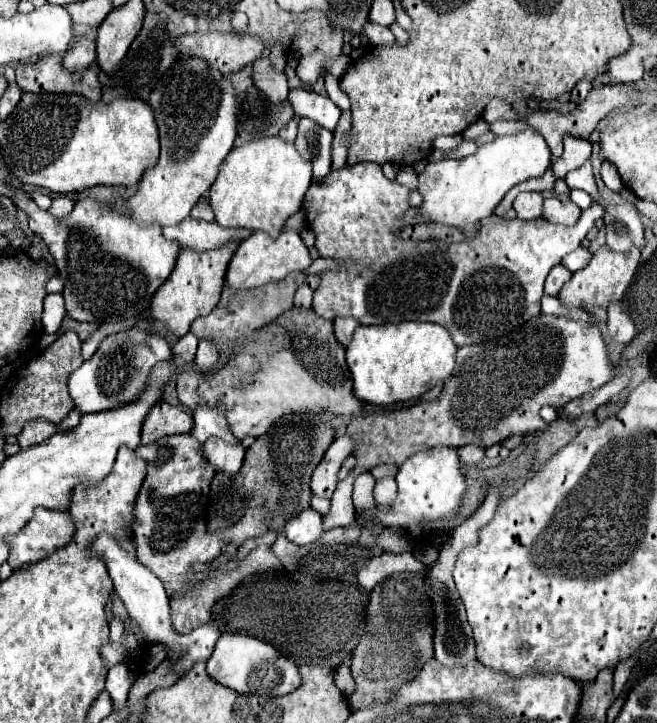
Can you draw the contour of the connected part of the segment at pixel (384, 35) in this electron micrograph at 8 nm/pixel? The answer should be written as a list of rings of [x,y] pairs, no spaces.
[[[366,23],[364,25],[364,33],[370,39],[370,45],[392,45],[394,43],[394,35],[388,27],[384,25],[376,25],[376,23]]]

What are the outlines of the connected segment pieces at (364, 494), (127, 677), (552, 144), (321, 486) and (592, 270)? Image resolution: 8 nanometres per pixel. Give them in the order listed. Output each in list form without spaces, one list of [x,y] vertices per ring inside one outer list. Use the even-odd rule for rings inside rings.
[[[368,471],[356,477],[356,481],[354,481],[354,495],[352,495],[356,511],[360,511],[360,509],[366,509],[366,507],[372,507],[372,505],[376,505],[374,497],[372,497],[374,483],[376,483],[376,479],[374,479],[374,477],[372,477]]]
[[[118,665],[108,671],[106,691],[110,693],[114,705],[126,705],[128,691],[134,681],[136,681],[136,673],[132,669],[128,669],[126,665]]]
[[[626,83],[624,85],[594,85],[592,91],[588,93],[588,97],[582,103],[578,103],[578,107],[572,113],[562,115],[560,111],[538,111],[538,113],[528,115],[524,121],[544,135],[544,139],[552,151],[552,161],[556,161],[562,155],[562,141],[566,135],[576,137],[576,139],[588,139],[600,119],[604,119],[610,111],[624,107],[634,97],[634,89],[636,89],[634,83],[628,83],[628,85]]]
[[[342,435],[338,439],[334,439],[334,443],[328,447],[322,463],[318,465],[318,469],[312,475],[310,487],[312,493],[318,497],[326,497],[330,499],[332,493],[336,491],[338,485],[338,471],[342,467],[342,463],[346,461],[348,455],[352,455],[356,449],[356,441],[350,435]]]
[[[600,247],[594,253],[594,257],[590,259],[590,263],[584,269],[576,271],[572,275],[572,279],[564,285],[564,289],[560,291],[560,301],[574,305],[574,307],[584,307],[584,305],[608,307],[610,301],[622,299],[624,291],[632,283],[632,277],[638,269],[638,263],[640,263],[640,249],[636,249],[636,247],[632,247],[626,253],[616,253],[610,247]]]

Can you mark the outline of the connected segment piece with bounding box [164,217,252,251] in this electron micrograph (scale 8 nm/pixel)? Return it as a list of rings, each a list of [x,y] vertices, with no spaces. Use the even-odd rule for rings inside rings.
[[[186,217],[176,225],[164,227],[164,237],[174,239],[182,247],[196,251],[216,249],[232,239],[246,239],[248,235],[252,235],[251,230],[220,227],[218,223],[198,221],[194,217]]]

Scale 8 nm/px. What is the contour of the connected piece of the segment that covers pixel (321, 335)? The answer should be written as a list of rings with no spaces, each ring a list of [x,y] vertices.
[[[298,307],[280,315],[274,323],[258,329],[252,341],[240,345],[236,353],[230,355],[224,367],[210,373],[196,373],[192,369],[180,373],[176,389],[180,403],[188,409],[208,405],[224,411],[230,431],[238,441],[242,441],[246,435],[252,437],[264,435],[272,423],[290,413],[330,411],[336,415],[354,415],[364,407],[364,403],[358,401],[352,393],[352,379],[344,359],[344,347],[334,337],[332,321],[318,317],[314,309],[298,309]]]

